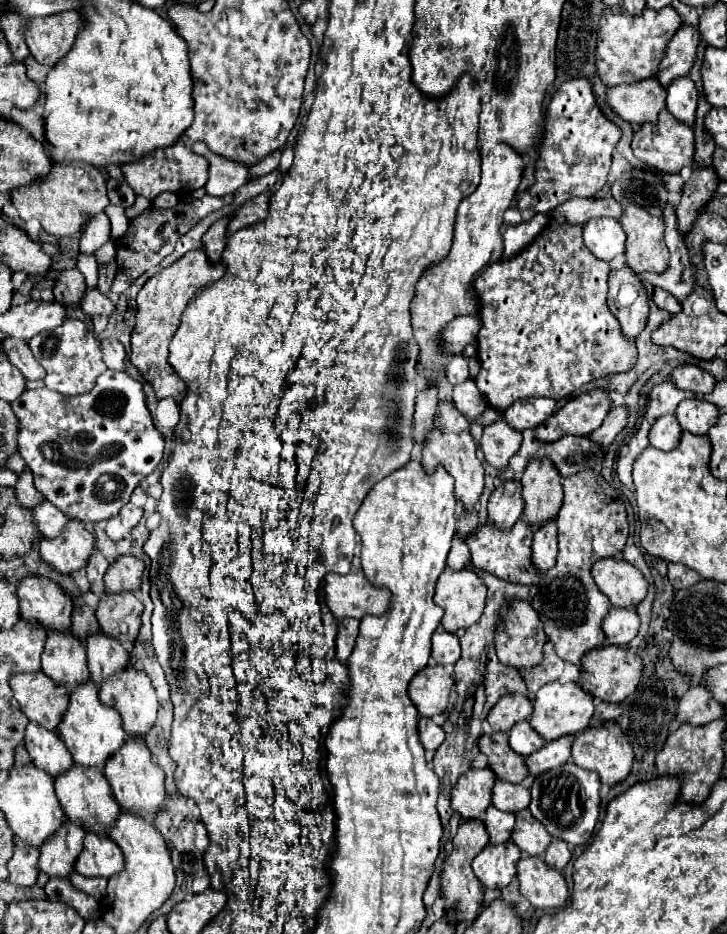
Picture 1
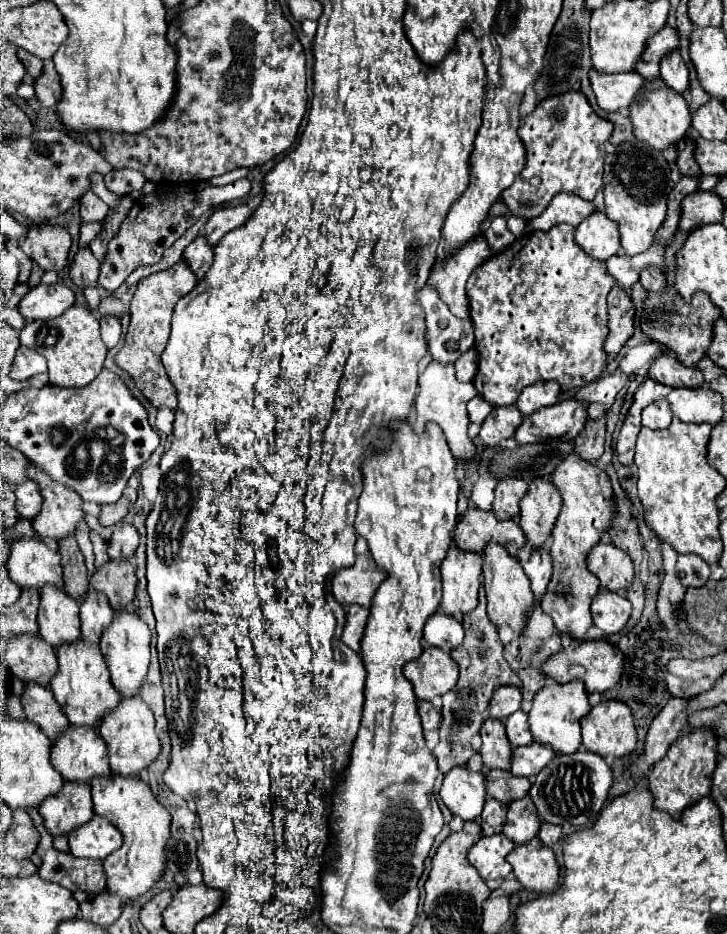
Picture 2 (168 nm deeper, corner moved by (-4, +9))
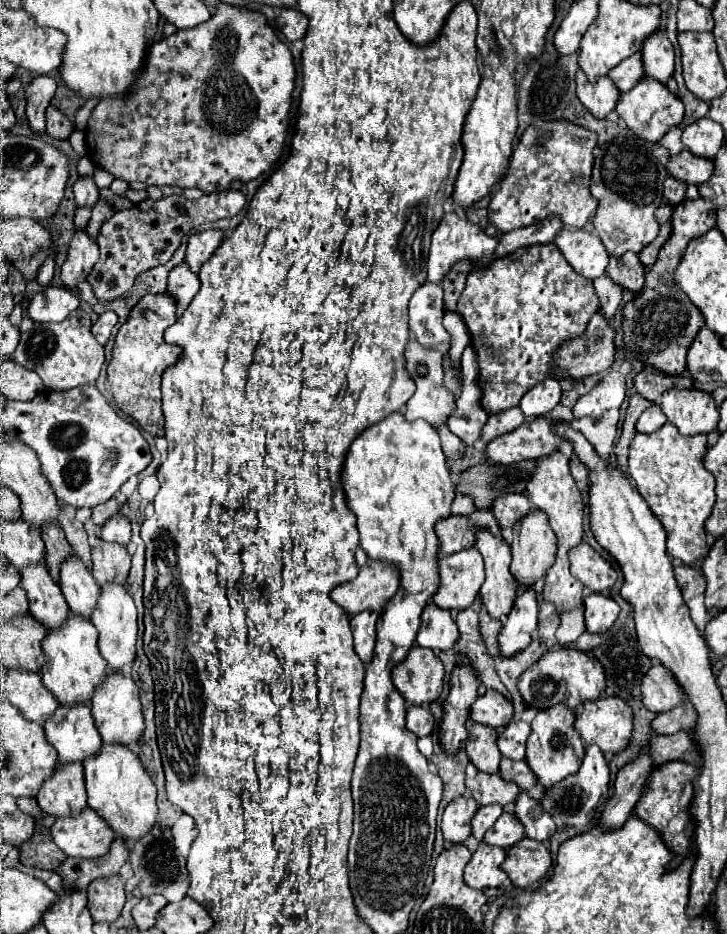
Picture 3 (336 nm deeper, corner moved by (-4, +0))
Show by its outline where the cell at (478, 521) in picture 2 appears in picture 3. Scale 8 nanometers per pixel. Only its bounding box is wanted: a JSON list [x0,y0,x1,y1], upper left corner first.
[436,514,500,554]

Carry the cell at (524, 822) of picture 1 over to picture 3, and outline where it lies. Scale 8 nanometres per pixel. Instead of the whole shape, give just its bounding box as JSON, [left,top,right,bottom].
[484,812,524,848]

